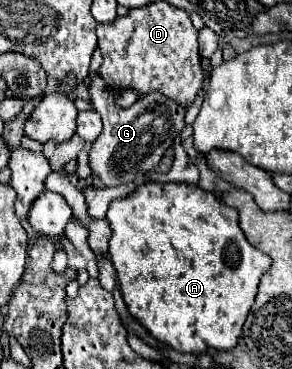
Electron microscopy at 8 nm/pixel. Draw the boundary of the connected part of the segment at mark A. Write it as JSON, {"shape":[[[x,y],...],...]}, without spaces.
{"shape":[[[147,181],[123,199],[115,199],[107,209],[111,225],[109,257],[117,269],[119,289],[135,319],[159,341],[181,353],[203,353],[207,347],[233,349],[241,327],[255,303],[261,275],[271,267],[271,259],[257,251],[243,235],[237,209],[227,207],[215,193],[187,183]]]}

